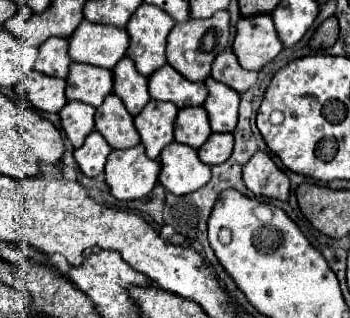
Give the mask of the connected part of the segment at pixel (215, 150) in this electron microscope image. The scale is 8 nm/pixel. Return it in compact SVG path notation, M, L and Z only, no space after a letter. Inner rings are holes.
M230 132L210 134L210 138L198 150L198 156L204 164L214 166L214 164L226 162L232 154L232 148L234 148L234 136Z

